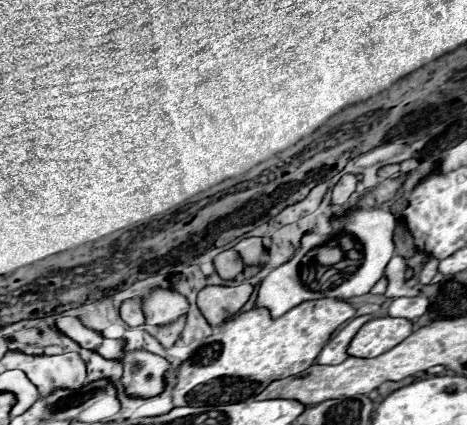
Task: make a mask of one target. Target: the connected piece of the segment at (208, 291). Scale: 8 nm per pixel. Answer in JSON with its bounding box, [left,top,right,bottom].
[198,282,252,326]

